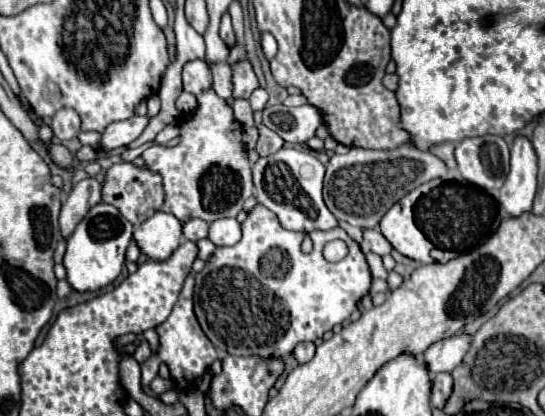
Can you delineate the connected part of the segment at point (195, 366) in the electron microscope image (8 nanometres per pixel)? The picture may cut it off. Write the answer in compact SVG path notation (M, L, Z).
M188 275L186 281L184 281L184 287L182 287L182 293L180 293L180 299L178 303L174 305L170 317L160 323L154 331L158 333L158 351L152 353L144 363L142 363L142 387L148 387L150 381L158 375L158 367L162 363L168 365L170 369L170 377L176 385L178 391L184 391L184 389L194 389L194 383L200 375L204 375L210 365L218 359L218 353L214 349L214 345L210 343L210 339L204 335L196 315L194 315L194 303L192 303L192 297L194 297L194 277Z

